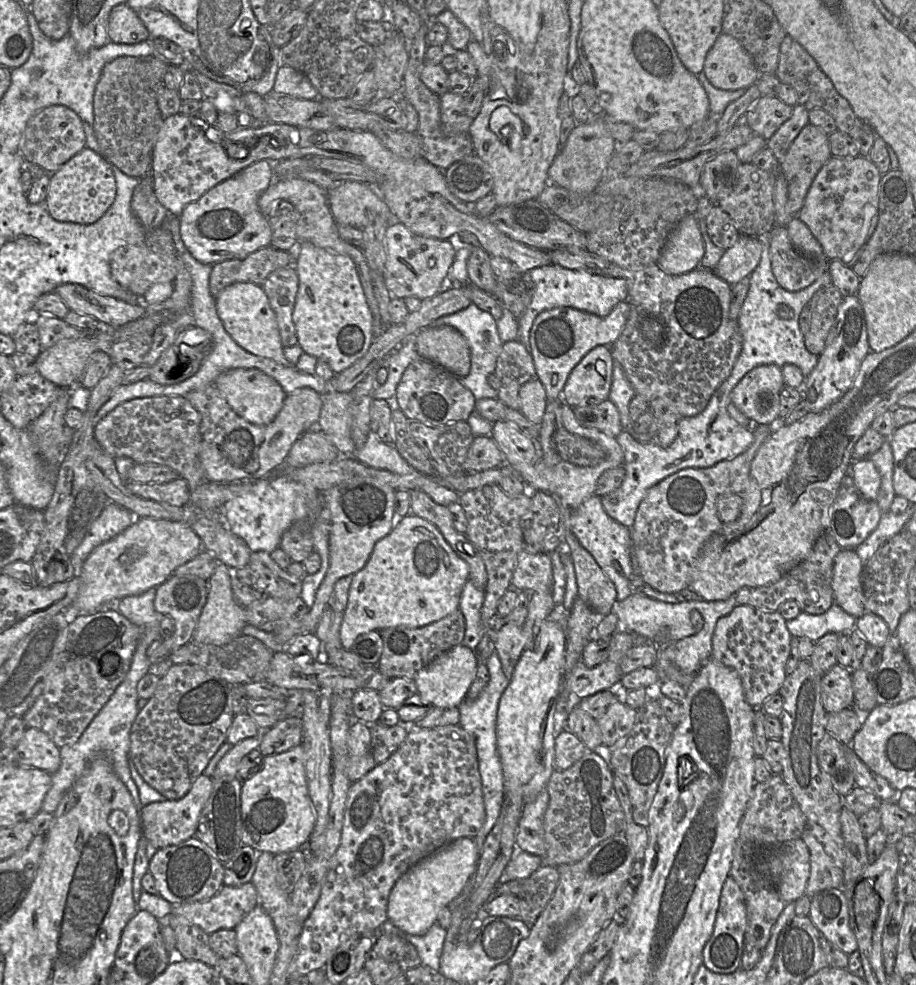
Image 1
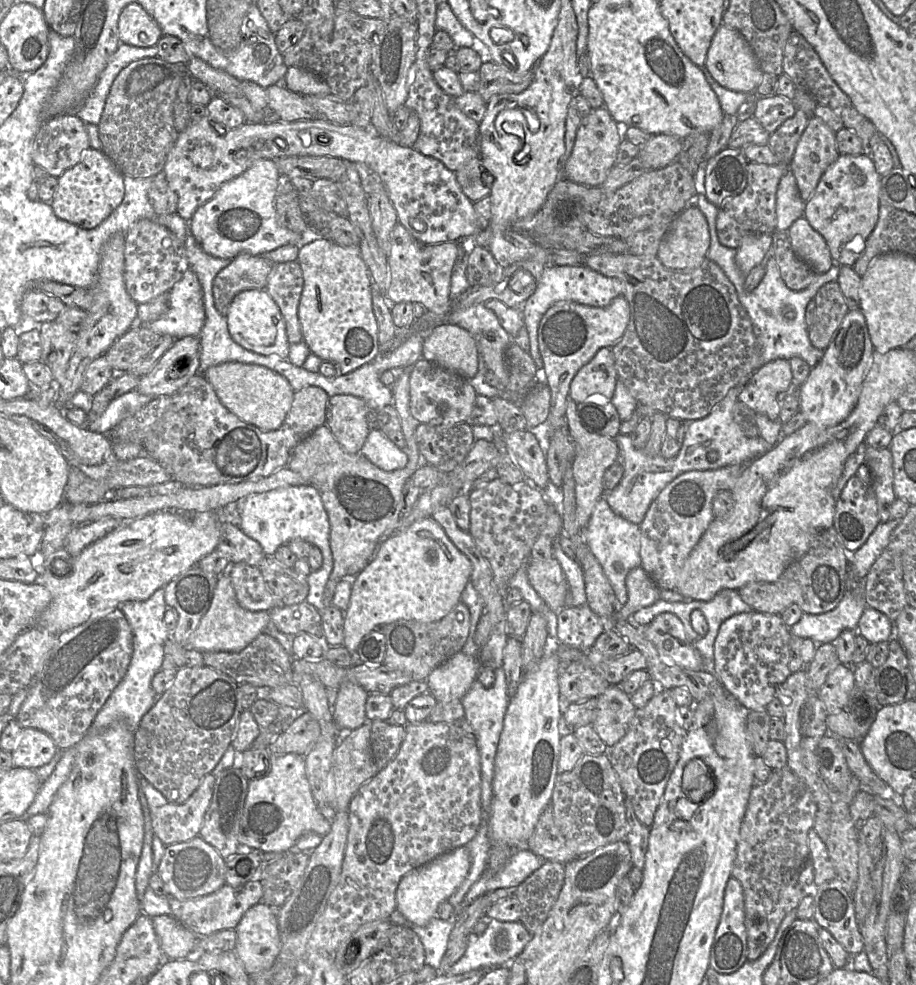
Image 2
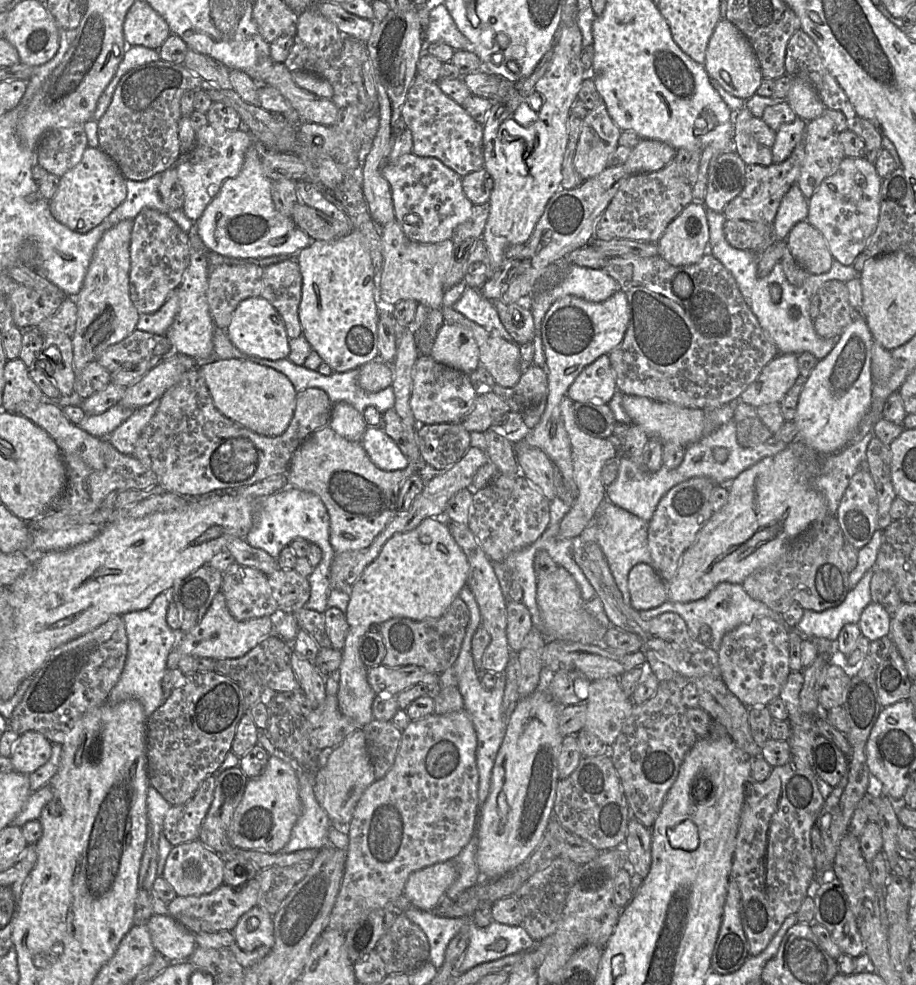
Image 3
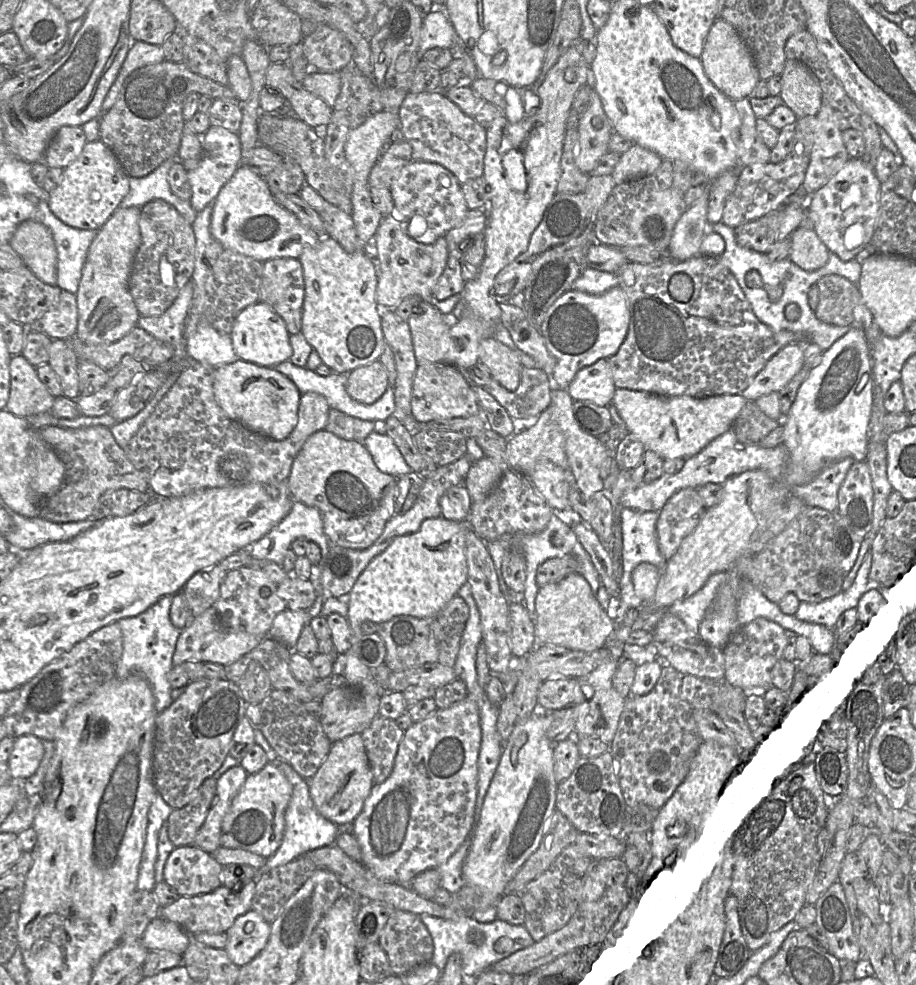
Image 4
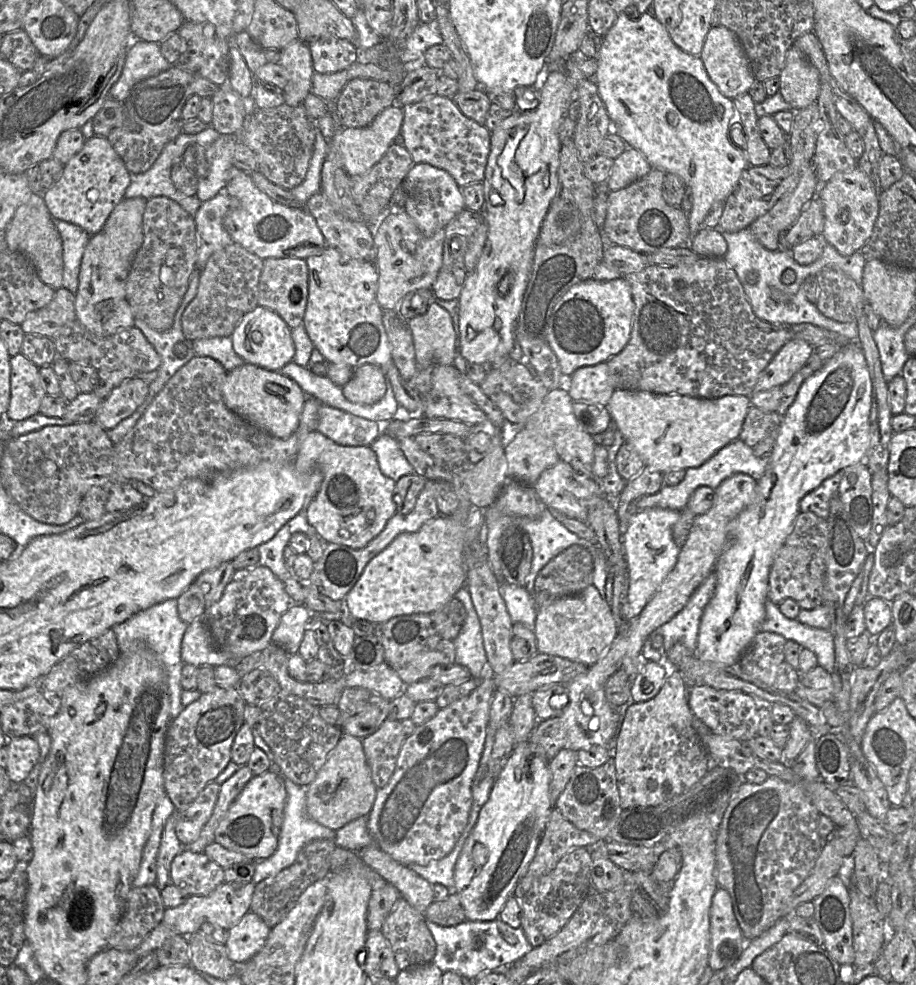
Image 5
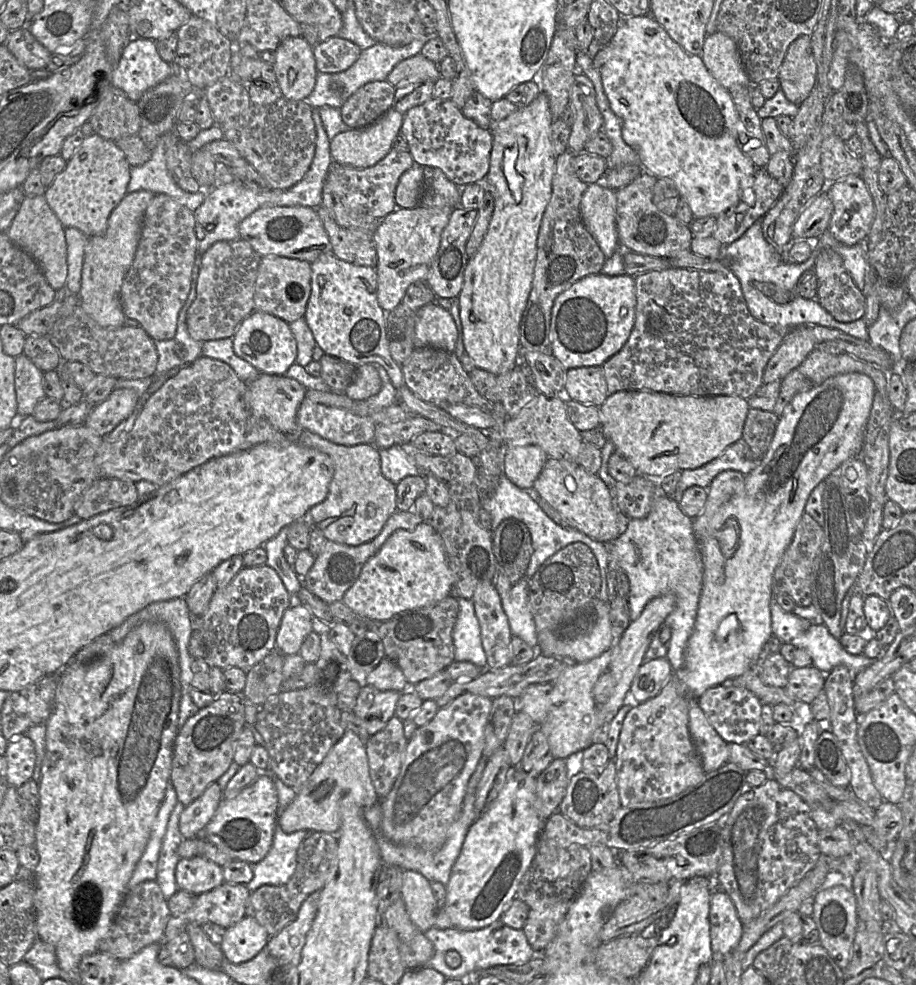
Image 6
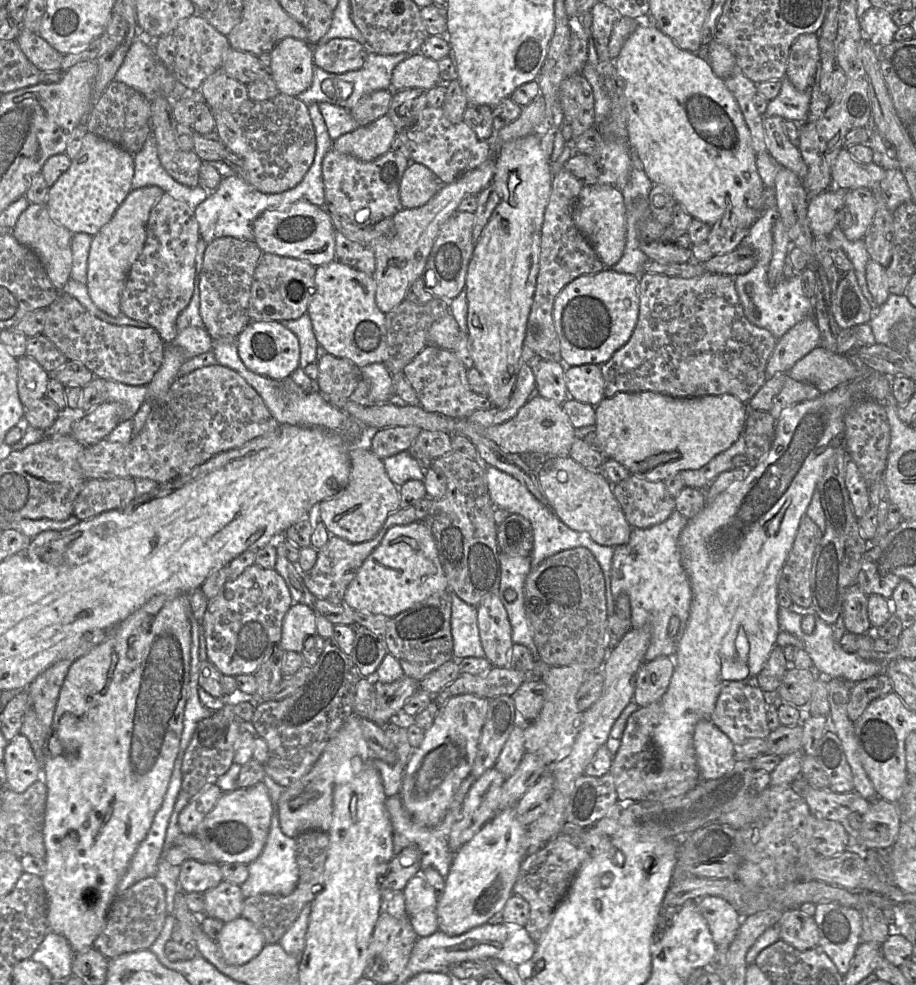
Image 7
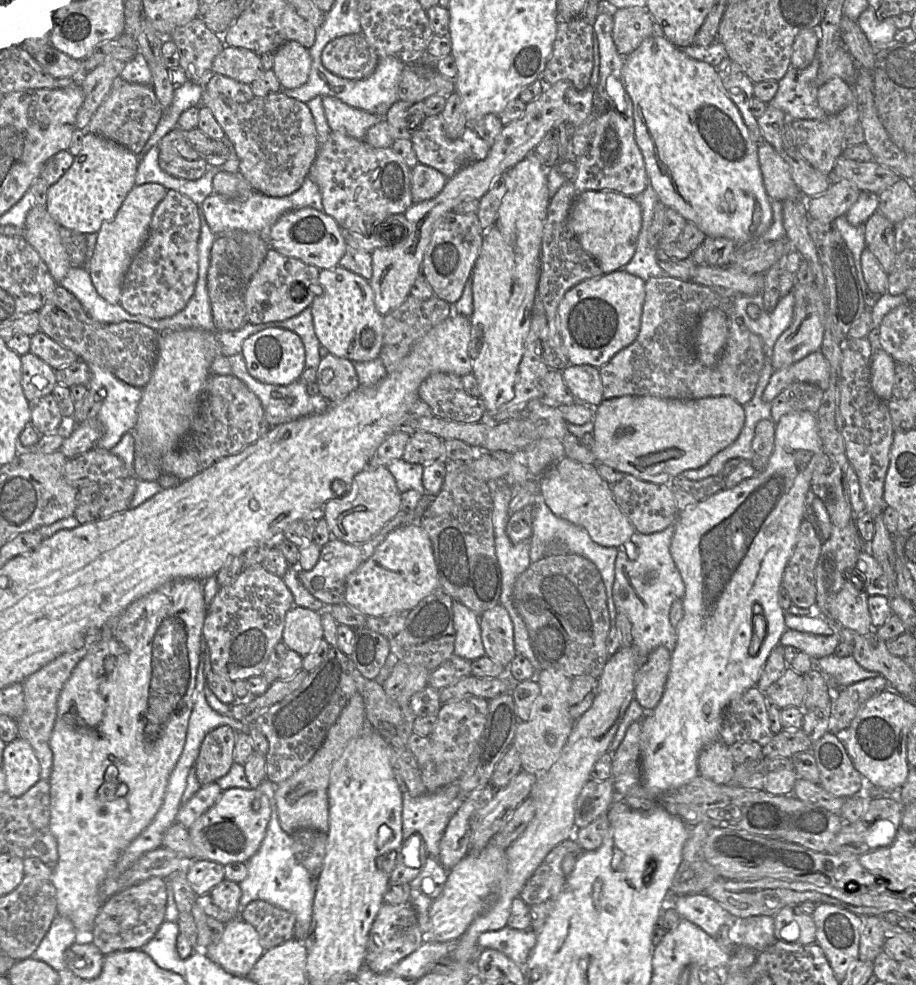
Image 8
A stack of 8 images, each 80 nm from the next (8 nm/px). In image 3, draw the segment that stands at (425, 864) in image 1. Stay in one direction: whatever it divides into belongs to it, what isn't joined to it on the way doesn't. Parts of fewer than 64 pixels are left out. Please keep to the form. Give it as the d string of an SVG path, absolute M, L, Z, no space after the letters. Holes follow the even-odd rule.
M448 860L413 872L405 883L403 896L410 905L432 912L439 899L457 878L454 861Z

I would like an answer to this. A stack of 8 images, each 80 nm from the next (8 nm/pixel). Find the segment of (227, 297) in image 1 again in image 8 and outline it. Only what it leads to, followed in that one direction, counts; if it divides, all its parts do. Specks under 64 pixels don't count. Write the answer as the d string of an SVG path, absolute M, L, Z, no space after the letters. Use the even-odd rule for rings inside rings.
M266 328L249 336L243 342L242 355L249 374L267 384L288 385L300 380L306 368L305 348L301 338L284 328Z

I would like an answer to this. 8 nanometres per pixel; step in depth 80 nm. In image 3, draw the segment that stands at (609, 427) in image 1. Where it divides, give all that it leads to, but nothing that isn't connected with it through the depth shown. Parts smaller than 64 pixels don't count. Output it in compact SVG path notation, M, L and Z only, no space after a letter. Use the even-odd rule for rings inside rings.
M574 402L574 415L577 426L584 433L597 438L613 435L617 421L608 404Z

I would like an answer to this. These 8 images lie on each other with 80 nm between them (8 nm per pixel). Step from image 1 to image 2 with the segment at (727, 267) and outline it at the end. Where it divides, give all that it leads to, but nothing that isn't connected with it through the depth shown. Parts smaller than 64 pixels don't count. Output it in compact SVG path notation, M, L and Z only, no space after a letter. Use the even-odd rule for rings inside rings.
M748 233L736 249L735 263L739 270L748 275L760 264L772 246L772 235L768 233Z

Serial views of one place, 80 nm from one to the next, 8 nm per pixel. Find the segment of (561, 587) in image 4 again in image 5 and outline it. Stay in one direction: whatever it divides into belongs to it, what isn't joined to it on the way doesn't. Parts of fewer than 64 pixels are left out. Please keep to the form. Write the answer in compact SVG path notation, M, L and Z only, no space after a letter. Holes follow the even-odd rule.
M593 585L578 594L562 597L539 607L534 628L538 652L586 666L595 664L604 655L618 632L610 605L601 598Z

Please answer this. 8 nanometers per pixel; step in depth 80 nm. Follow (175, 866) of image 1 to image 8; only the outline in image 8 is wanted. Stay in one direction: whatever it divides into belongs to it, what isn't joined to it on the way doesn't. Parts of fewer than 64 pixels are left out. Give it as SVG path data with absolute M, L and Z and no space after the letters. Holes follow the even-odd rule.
M210 860L186 862L185 877L198 896L209 894L212 888L224 880L224 866Z

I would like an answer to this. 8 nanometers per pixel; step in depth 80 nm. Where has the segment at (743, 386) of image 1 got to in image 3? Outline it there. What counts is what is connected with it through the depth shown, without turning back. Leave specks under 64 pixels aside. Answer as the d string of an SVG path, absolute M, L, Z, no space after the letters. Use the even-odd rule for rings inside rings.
M779 353L741 393L739 399L756 408L780 403L799 375L797 354Z

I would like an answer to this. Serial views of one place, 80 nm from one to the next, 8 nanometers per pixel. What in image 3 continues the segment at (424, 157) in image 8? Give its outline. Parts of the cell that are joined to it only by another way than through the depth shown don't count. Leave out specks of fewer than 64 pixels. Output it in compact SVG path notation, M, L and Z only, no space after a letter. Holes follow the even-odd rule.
M416 74L401 116L406 128L412 133L412 153L415 155L436 158L461 177L484 167L483 126L447 96L437 82L428 81Z

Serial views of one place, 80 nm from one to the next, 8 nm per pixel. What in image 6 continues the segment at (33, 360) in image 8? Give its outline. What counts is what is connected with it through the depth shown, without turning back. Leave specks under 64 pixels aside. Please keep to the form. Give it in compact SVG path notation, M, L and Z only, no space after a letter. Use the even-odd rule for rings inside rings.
M24 353L15 357L15 393L18 417L30 416L46 394L42 372Z

